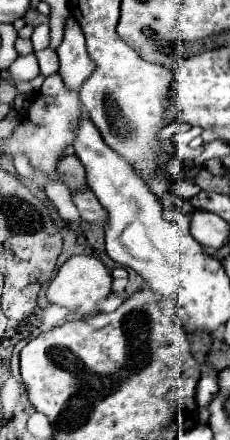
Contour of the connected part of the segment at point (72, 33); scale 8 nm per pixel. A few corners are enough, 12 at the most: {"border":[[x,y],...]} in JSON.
{"border":[[69,19],[57,73],[77,93],[95,71],[79,25]]}

